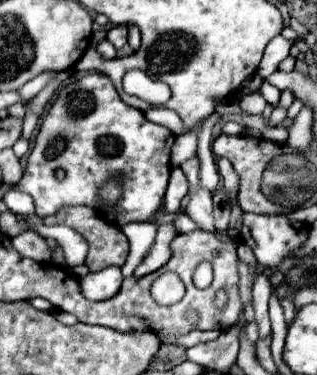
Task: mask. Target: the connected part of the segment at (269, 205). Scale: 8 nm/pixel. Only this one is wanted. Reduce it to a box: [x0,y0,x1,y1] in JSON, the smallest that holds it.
[215,136,295,214]

